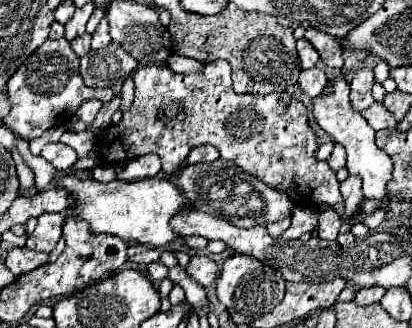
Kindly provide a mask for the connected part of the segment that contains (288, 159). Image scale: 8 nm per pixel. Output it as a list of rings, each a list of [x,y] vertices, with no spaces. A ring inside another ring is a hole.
[[[225,61],[207,63],[205,69],[197,75],[175,73],[169,67],[149,65],[137,69],[133,75],[135,81],[135,101],[129,111],[123,113],[119,125],[111,125],[103,131],[101,139],[97,139],[97,151],[103,163],[113,163],[111,155],[117,155],[117,161],[129,161],[145,153],[157,153],[163,161],[163,171],[177,171],[189,151],[197,145],[211,143],[219,149],[221,159],[233,161],[243,171],[255,175],[269,187],[287,193],[295,205],[313,205],[313,207],[333,207],[339,215],[343,215],[343,199],[339,193],[339,181],[336,173],[330,169],[326,161],[317,161],[317,141],[315,133],[307,123],[307,109],[301,101],[291,97],[289,93],[269,93],[269,95],[239,95],[231,87],[231,65]],[[169,101],[181,101],[181,119],[163,115],[161,111],[169,105]]]

